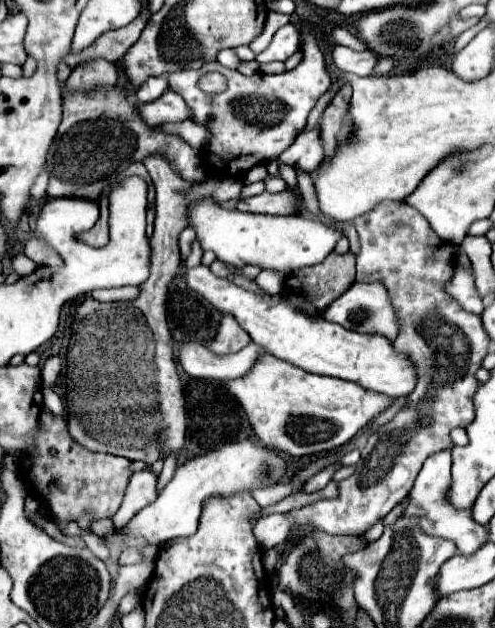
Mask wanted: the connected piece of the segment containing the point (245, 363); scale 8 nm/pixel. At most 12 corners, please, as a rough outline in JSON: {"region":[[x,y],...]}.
{"region":[[253,341],[217,357],[201,343],[181,347],[189,377],[227,381],[245,377],[267,351]]}

